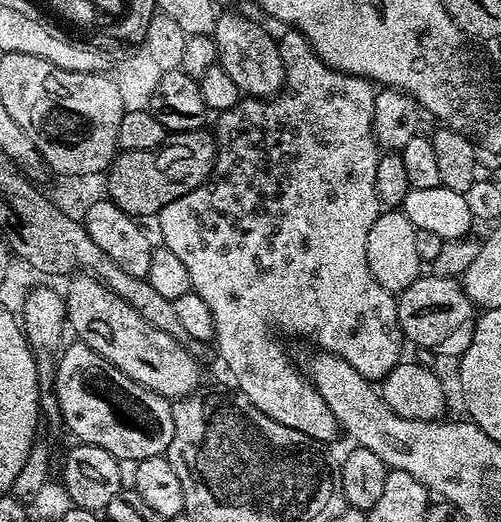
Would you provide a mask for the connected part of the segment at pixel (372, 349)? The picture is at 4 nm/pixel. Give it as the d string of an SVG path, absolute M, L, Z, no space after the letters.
M285 31L277 41L279 55L285 61L285 84L281 92L272 99L258 99L246 96L227 112L216 118L215 140L217 142L217 160L213 162L211 179L204 181L195 191L183 195L183 199L175 199L175 203L167 203L160 213L156 214L157 229L161 232L160 244L172 251L187 267L187 275L191 275L191 289L207 303L213 320L215 346L221 352L225 365L231 376L237 380L236 388L240 396L246 397L263 415L275 419L275 423L283 423L283 427L291 427L291 431L303 431L311 439L322 443L330 443L339 437L339 426L335 415L323 403L312 383L305 385L289 385L289 357L281 353L281 345L269 334L272 325L278 325L289 333L302 333L317 344L318 350L334 353L339 359L351 363L359 375L374 383L380 382L402 360L401 343L403 336L400 323L397 322L397 302L394 294L388 293L371 275L367 267L367 231L371 231L371 223L383 212L381 200L375 191L375 167L379 156L379 146L373 137L373 95L375 85L363 77L350 73L340 73L327 62L321 61L319 55L311 47L311 43L302 33Z

